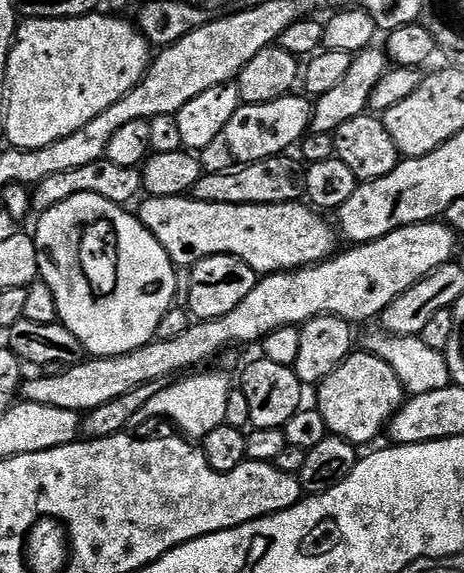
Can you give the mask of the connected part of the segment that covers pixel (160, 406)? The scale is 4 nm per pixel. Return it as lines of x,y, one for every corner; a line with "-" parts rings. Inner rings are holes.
198,373
176,380
171,383
176,385
171,385
168,389
167,386
160,388
159,393
153,395
153,399
149,399
149,403
145,403
141,411
137,411
134,424
143,425
154,417
168,417
180,429
176,429
180,434
191,439
202,439
209,435
209,431
213,431
213,427
221,427
225,423
225,410
233,382
223,373

